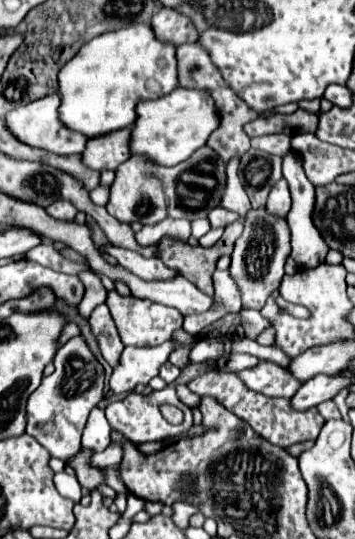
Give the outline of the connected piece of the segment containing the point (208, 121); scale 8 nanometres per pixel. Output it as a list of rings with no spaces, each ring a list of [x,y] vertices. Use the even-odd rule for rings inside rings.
[[[178,87],[160,99],[140,101],[136,113],[138,119],[132,129],[130,151],[132,155],[144,153],[158,165],[178,165],[180,161],[188,159],[196,149],[206,145],[210,133],[220,125],[214,99],[204,89]]]

